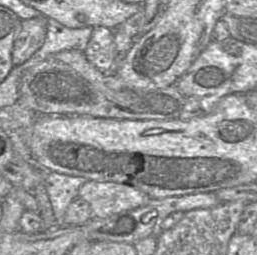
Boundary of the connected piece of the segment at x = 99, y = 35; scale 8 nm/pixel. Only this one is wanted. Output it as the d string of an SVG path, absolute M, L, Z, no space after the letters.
M93 27L84 54L88 61L102 72L108 72L115 59L115 31L108 27Z

